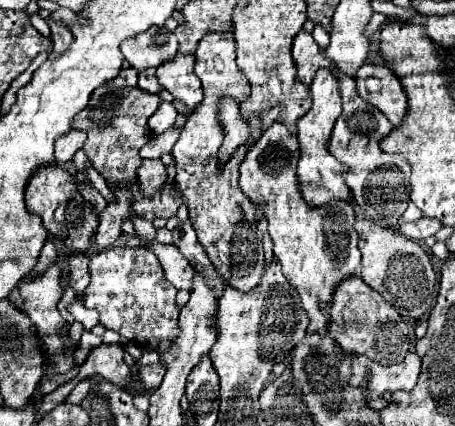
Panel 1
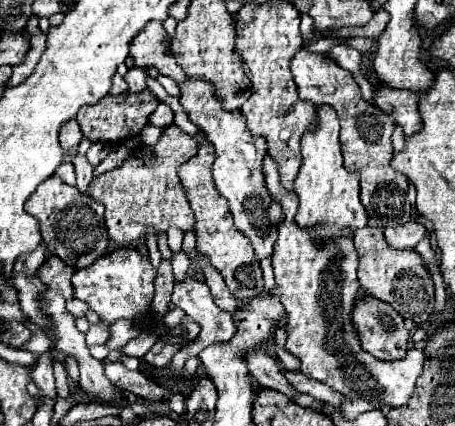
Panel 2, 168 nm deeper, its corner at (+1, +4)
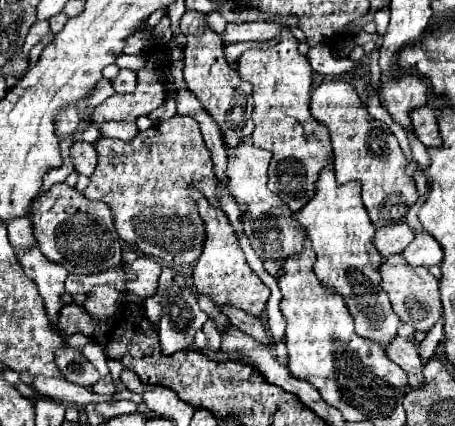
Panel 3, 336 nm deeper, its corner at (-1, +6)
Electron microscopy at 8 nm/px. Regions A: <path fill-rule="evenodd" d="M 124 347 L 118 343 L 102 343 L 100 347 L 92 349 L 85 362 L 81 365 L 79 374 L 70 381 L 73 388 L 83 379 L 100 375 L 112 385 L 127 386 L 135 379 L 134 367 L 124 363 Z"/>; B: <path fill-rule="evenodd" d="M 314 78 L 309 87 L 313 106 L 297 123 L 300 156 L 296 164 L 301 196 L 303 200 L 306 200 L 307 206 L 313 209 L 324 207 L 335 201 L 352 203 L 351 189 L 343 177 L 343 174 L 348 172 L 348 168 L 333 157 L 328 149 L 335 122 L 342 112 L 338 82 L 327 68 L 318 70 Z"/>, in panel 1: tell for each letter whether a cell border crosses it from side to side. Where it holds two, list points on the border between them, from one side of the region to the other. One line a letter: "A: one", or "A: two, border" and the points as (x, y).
A: one
B: one

